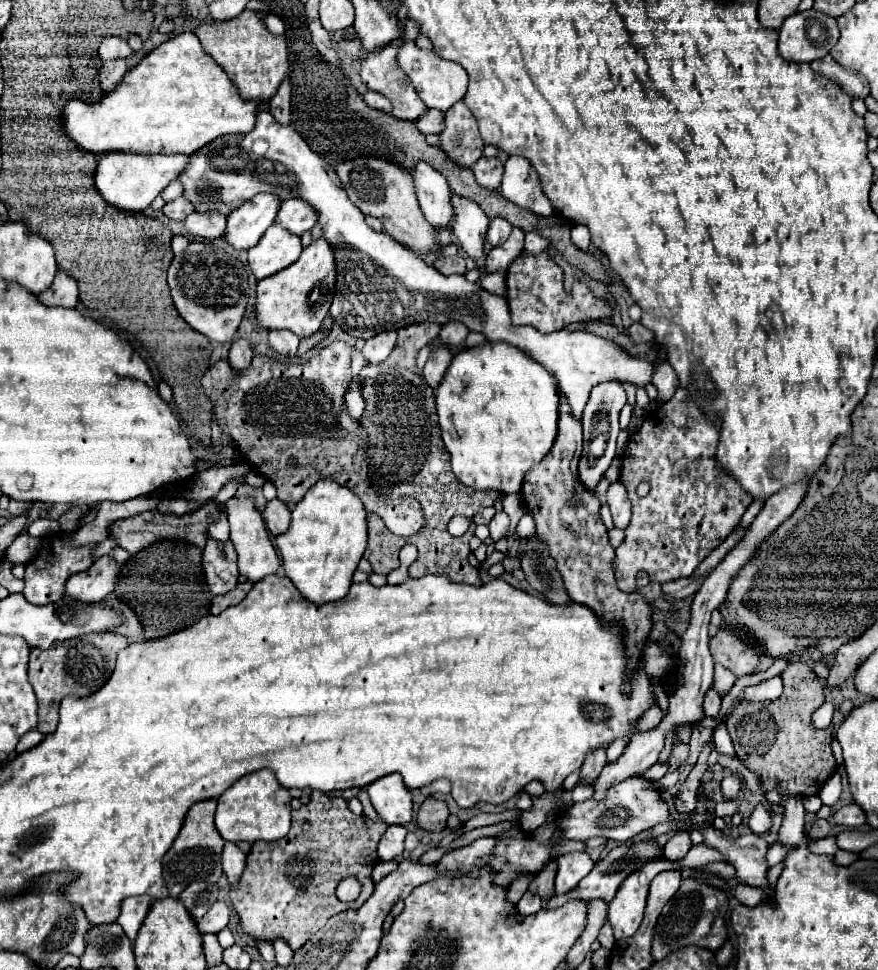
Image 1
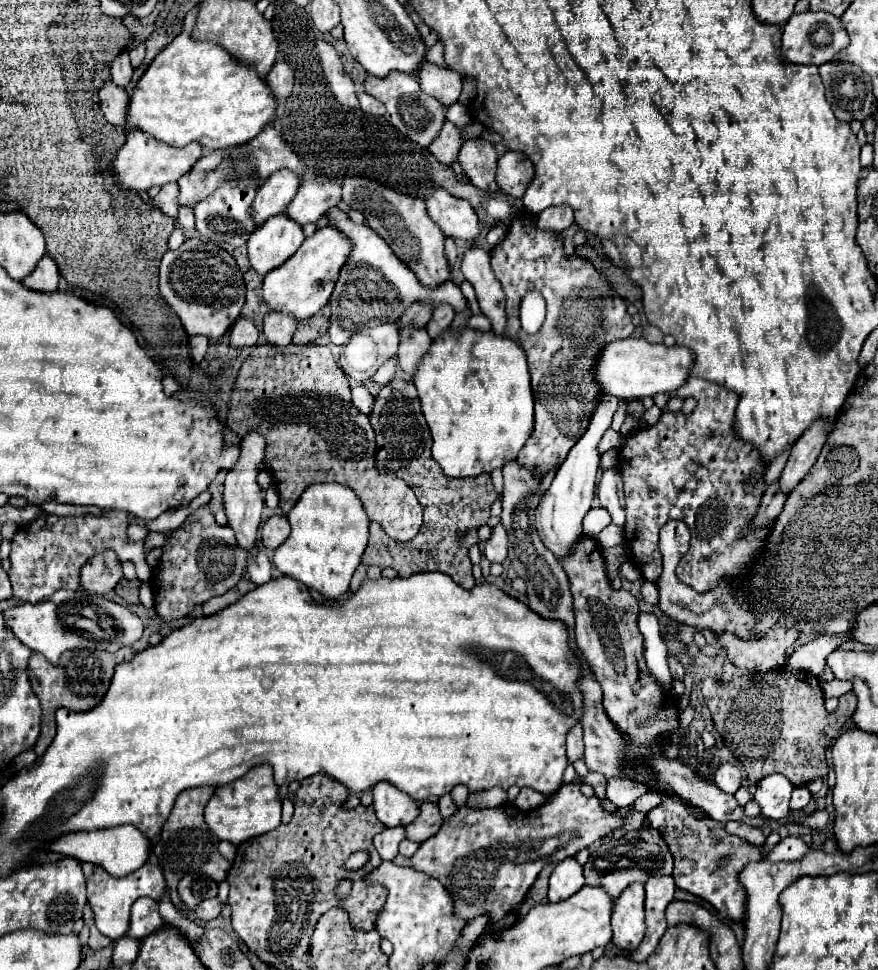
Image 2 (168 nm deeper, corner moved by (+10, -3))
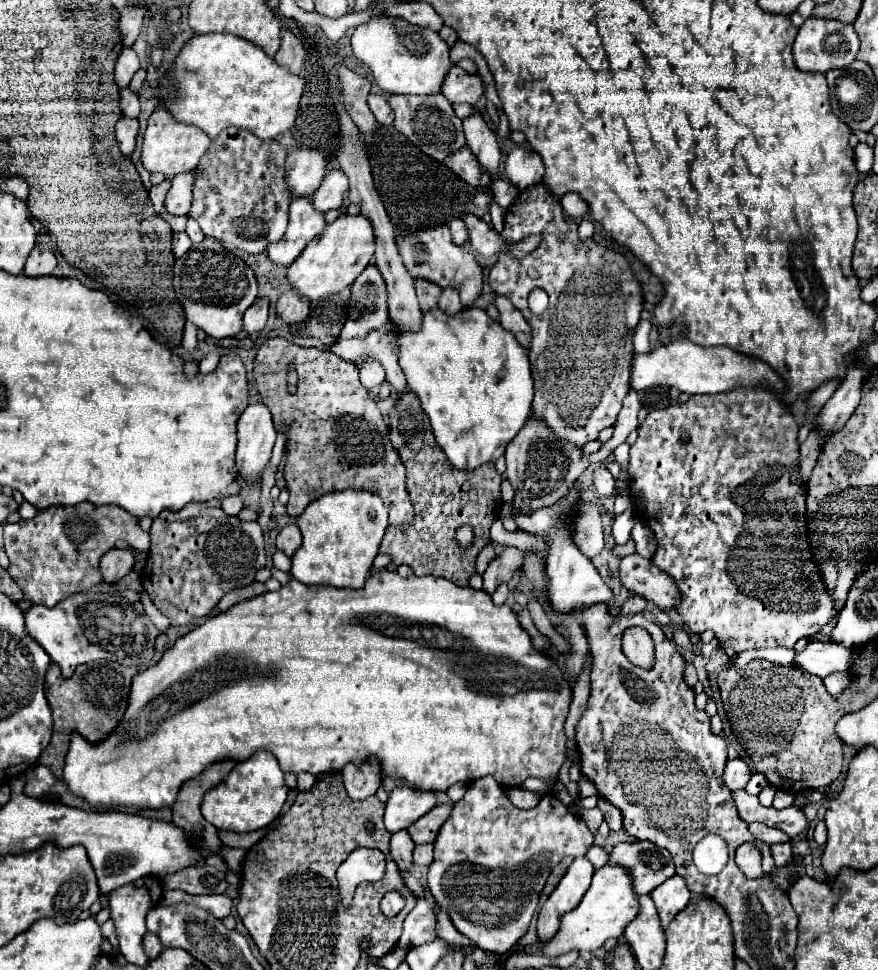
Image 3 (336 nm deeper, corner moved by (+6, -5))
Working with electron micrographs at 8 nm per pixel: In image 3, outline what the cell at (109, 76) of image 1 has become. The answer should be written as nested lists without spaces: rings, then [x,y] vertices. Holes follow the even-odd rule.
[[[126,115],[120,117],[116,123],[116,139],[120,143],[120,151],[130,157],[136,145],[136,135],[138,135],[138,119],[130,119]]]

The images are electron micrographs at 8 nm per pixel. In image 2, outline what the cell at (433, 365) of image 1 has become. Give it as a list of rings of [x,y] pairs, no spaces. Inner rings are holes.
[[[400,327],[400,351],[398,351],[398,363],[400,367],[412,375],[416,371],[416,363],[422,359],[424,351],[428,351],[432,339],[426,333],[426,327]]]

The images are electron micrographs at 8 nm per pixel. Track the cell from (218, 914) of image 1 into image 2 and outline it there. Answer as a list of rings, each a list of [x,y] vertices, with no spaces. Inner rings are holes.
[[[212,897],[212,899],[204,899],[195,909],[196,918],[210,921],[214,917],[220,915],[220,909],[222,909],[222,903],[218,897]]]

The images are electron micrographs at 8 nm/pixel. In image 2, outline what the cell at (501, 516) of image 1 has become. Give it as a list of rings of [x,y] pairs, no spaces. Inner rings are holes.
[[[502,525],[494,527],[492,537],[486,541],[484,555],[490,563],[504,563],[506,561],[506,557],[508,557],[508,537],[506,537],[506,531],[504,531]]]

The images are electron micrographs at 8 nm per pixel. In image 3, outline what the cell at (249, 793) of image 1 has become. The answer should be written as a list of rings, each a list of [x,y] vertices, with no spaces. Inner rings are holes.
[[[258,751],[250,759],[238,763],[230,775],[214,787],[202,801],[202,815],[220,831],[248,833],[270,825],[282,811],[288,797],[288,787],[284,783],[284,773],[278,767],[272,753]]]

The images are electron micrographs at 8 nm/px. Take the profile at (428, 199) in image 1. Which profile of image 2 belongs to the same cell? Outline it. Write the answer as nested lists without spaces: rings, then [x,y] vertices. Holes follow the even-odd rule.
[[[436,189],[436,193],[426,199],[426,207],[428,215],[432,215],[444,235],[464,239],[468,243],[474,243],[478,239],[480,223],[468,201],[456,199],[444,189]]]

